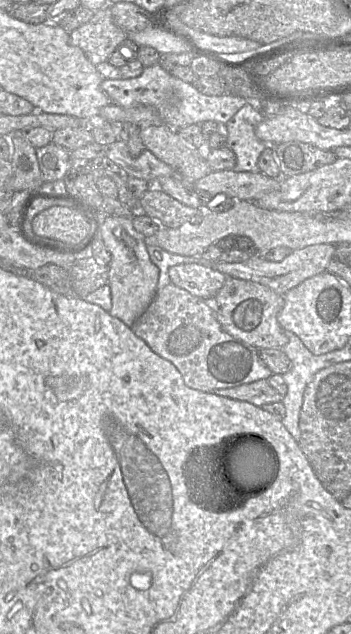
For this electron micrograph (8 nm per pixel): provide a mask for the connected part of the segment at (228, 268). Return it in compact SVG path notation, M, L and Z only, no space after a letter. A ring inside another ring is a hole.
M315 244L302 249L292 250L282 261L273 262L264 259L260 254L251 254L249 259L240 263L216 261L211 264L227 277L234 277L262 284L278 294L298 286L304 280L327 271L329 262L335 257L334 244Z

